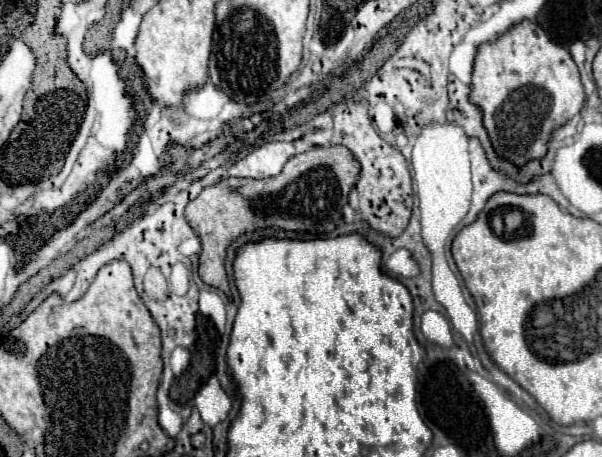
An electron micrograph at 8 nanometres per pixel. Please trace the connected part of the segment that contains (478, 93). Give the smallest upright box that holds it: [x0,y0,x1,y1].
[471,20,585,166]

